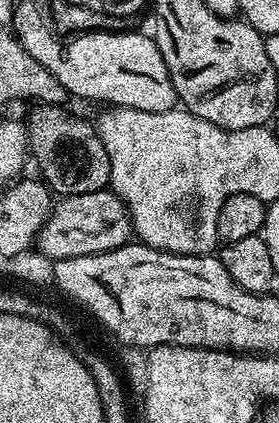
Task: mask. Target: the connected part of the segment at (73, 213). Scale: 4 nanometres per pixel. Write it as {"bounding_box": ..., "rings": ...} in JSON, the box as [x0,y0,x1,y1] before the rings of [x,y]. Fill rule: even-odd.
{"bounding_box":[37,188,133,261],"rings":[[[104,188],[86,195],[61,197],[38,233],[37,249],[54,261],[62,261],[118,249],[133,236],[133,221],[122,200],[113,190]]]}

